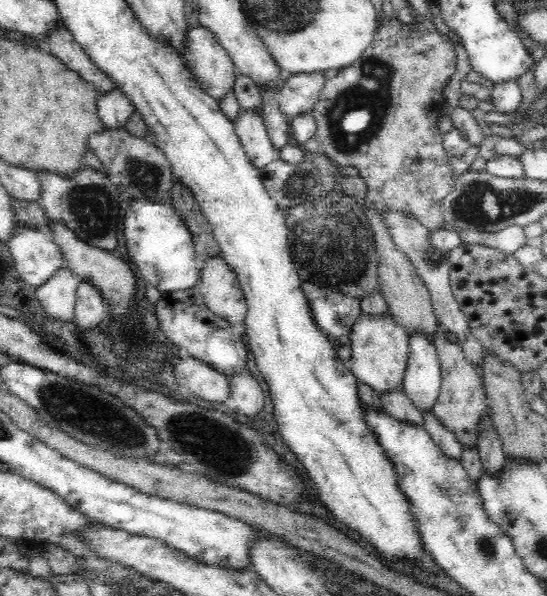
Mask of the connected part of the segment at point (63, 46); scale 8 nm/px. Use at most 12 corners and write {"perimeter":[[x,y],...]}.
{"perimeter":[[60,24],[48,34],[48,52],[90,82],[98,94],[114,82]]}

